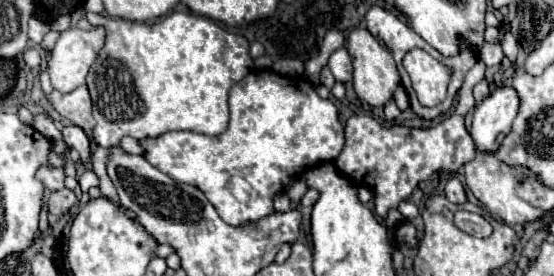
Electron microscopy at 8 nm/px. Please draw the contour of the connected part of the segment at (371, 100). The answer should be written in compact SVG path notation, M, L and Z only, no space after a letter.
M356 28L348 36L348 46L346 50L352 56L352 66L354 66L354 90L360 100L368 102L370 106L384 106L394 90L400 84L400 76L396 70L396 62L390 56L390 52L366 30L366 28Z

